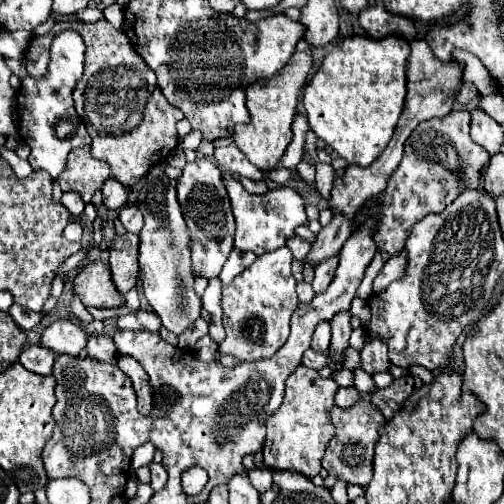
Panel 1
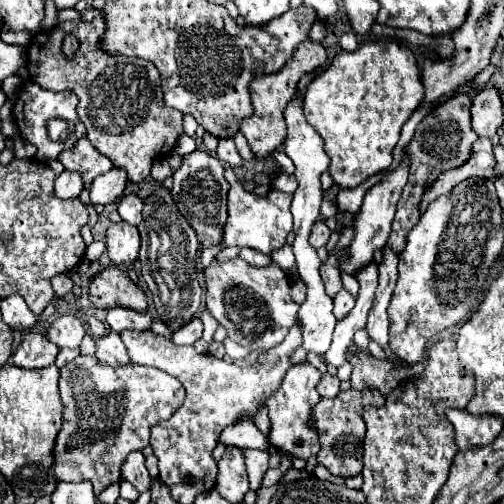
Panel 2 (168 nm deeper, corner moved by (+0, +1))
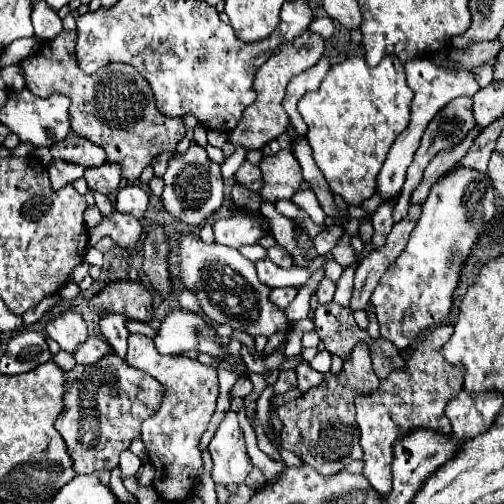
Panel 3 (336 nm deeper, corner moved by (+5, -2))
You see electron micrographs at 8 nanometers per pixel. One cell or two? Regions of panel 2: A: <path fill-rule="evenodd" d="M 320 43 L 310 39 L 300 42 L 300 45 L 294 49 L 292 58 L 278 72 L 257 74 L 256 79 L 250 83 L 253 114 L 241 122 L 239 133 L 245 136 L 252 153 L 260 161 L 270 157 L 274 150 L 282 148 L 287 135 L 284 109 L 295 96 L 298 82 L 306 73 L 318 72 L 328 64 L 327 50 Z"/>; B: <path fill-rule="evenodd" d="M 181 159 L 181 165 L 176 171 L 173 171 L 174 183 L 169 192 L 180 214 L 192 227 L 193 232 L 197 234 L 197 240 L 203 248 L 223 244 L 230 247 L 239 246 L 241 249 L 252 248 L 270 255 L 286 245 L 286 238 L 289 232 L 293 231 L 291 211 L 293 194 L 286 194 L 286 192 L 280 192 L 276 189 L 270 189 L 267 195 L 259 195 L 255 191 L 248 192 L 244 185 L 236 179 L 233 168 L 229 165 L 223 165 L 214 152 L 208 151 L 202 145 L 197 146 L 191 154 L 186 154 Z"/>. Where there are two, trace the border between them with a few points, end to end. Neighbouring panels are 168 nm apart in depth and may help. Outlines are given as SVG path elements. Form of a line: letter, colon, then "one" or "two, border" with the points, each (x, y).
A: one
B: two, border (226, 166), (224, 176), (230, 186), (226, 198), (227, 217), (223, 223), (222, 243)

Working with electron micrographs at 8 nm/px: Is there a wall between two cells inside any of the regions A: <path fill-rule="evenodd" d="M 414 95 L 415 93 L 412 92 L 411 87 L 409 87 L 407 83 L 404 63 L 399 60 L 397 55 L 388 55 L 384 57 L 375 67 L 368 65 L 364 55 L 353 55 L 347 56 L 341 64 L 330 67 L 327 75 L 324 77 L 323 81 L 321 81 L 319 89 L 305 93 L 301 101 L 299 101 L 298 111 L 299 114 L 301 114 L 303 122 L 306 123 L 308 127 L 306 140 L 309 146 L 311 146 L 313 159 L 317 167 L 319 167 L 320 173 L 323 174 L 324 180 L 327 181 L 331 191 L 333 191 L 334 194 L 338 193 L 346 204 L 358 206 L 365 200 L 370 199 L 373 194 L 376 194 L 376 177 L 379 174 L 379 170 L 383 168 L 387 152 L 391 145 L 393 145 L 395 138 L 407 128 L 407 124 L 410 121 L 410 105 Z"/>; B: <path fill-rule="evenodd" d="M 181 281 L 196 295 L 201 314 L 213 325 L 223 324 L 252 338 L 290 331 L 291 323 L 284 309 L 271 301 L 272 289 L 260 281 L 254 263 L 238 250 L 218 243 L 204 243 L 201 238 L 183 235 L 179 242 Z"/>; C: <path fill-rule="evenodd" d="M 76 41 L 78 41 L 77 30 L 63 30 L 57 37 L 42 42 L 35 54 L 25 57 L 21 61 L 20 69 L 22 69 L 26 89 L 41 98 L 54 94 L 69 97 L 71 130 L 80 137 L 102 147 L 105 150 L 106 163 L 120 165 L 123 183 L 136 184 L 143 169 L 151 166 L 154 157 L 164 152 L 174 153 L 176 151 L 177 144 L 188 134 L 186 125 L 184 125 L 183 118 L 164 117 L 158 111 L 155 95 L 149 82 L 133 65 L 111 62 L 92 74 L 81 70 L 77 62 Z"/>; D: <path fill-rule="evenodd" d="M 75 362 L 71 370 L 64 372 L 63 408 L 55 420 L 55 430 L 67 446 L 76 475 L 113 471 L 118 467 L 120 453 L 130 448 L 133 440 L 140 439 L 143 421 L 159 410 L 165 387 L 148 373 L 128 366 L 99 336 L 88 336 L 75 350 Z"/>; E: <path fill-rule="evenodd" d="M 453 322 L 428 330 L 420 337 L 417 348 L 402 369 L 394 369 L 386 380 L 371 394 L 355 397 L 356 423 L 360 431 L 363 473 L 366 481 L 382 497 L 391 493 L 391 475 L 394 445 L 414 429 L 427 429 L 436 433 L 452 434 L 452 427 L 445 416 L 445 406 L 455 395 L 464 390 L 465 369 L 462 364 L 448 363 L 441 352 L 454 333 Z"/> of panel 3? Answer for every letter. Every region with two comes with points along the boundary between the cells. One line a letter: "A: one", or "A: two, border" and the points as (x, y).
A: one
B: one
C: one
D: two, border (113, 353), (106, 354), (93, 364), (76, 364)
E: one

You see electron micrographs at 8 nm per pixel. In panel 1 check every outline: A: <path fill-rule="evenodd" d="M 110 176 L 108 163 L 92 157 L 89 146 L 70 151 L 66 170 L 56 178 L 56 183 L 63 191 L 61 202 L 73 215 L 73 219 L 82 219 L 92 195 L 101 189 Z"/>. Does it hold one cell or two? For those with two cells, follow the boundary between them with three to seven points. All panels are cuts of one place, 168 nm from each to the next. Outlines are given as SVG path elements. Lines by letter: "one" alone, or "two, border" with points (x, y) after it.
A: two, border (63, 193), (71, 190), (86, 204)

